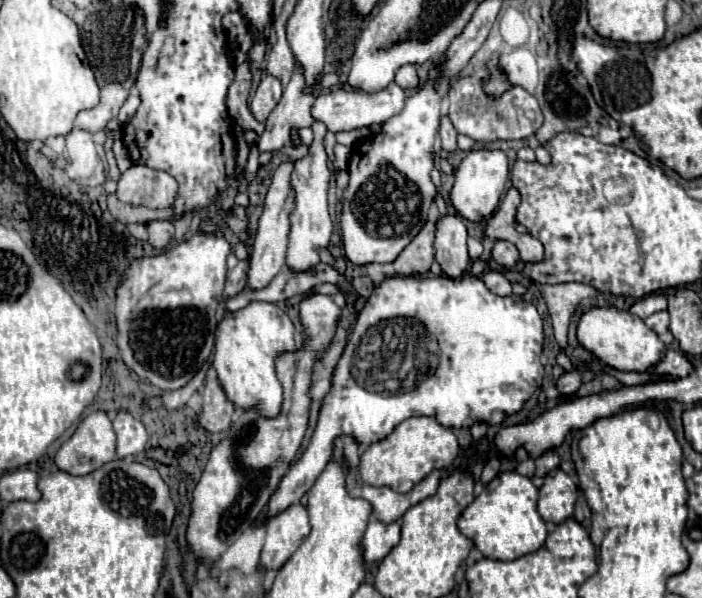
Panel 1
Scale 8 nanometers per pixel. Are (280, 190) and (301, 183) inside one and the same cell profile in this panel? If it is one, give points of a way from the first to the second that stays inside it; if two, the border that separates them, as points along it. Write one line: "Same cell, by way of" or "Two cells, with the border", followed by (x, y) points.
Two cells, with the border (286, 266), (287, 245), (290, 233), (289, 217), (290, 212), (293, 210), (295, 198), (295, 195), (290, 184), (291, 173), (293, 170), (293, 162)

